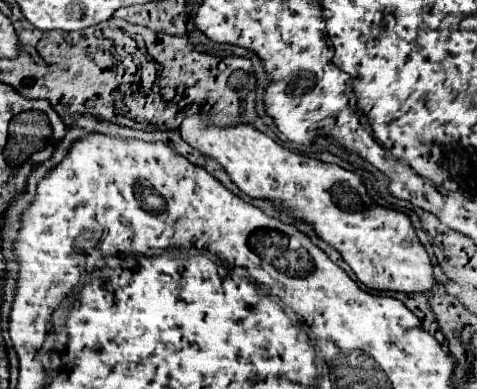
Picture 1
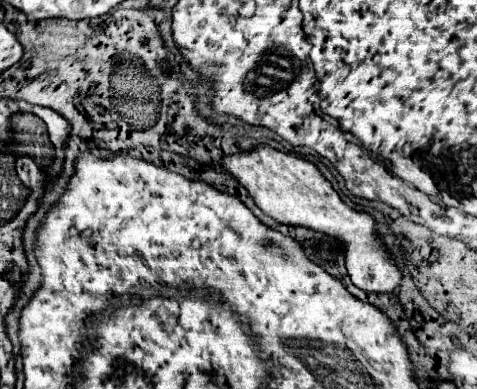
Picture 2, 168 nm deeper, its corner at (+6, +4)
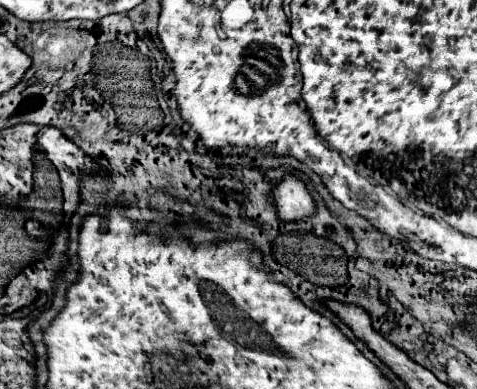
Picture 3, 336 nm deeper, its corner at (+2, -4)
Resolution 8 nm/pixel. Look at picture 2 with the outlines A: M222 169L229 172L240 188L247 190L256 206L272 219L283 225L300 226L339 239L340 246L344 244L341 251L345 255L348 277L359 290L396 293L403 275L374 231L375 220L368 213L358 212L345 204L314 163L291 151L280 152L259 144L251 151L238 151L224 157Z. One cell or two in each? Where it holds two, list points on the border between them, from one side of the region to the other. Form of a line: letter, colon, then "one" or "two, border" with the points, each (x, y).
A: one

